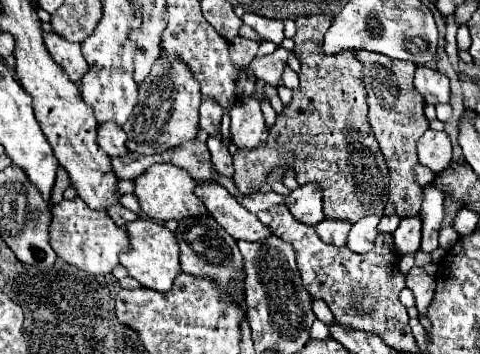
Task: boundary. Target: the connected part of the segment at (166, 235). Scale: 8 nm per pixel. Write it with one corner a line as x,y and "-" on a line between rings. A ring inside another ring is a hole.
135,219
125,225
125,231
129,235
131,251
121,253
119,263
127,269
129,277
133,277
135,281
139,281
147,289
155,289
155,291
171,289
173,279
181,273
179,247
175,245
175,237
171,237
171,231
165,225
155,223
151,219

